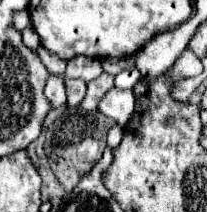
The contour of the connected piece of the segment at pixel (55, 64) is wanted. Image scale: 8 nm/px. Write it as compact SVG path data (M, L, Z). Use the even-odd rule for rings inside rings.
M42 45L38 47L38 55L42 59L42 63L46 65L46 69L52 73L52 75L64 75L64 69L66 69L66 61L58 59L54 53L42 49Z

